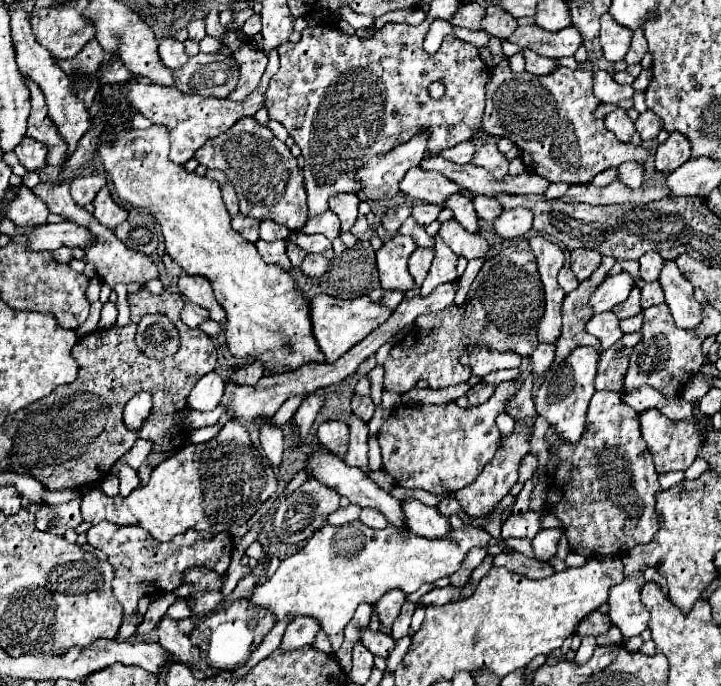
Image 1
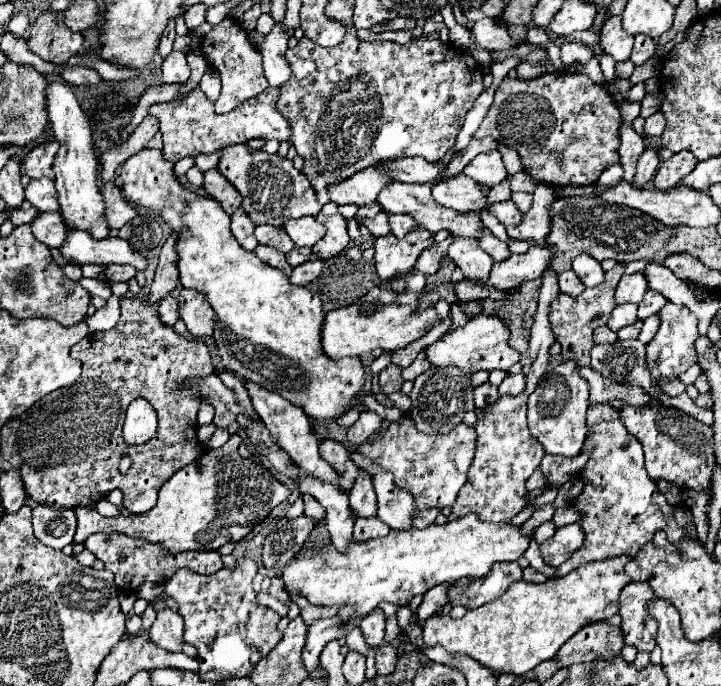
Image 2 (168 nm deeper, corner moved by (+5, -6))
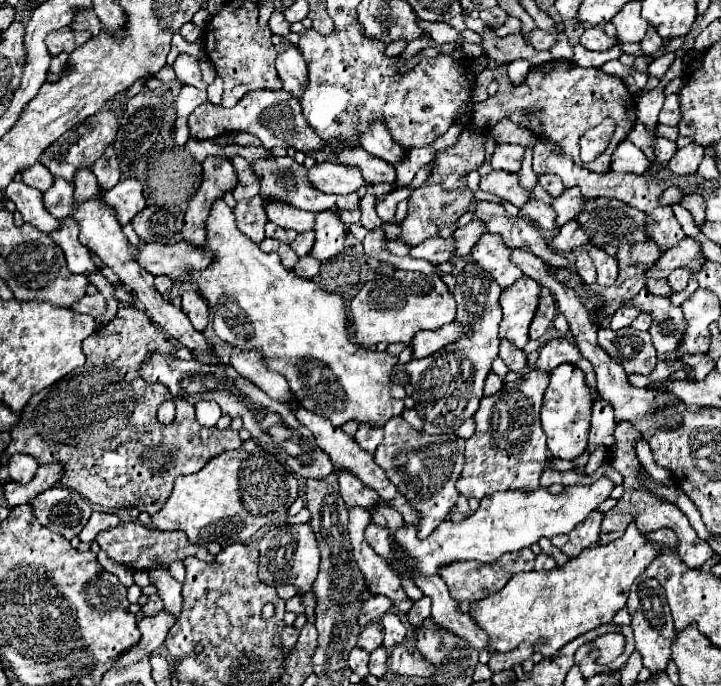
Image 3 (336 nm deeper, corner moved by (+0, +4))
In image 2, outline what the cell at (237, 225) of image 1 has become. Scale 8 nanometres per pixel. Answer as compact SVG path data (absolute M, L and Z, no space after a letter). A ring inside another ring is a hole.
M239 208L233 216L231 216L231 232L237 238L237 242L245 248L245 250L255 250L257 240L253 236L255 224L251 222L251 218Z

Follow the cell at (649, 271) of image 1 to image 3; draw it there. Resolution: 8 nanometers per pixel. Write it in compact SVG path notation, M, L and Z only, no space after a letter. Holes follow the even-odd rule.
M678 268L674 270L670 276L668 276L668 284L672 288L672 292L682 292L688 284L688 278L690 278L690 272L684 270L684 268Z

